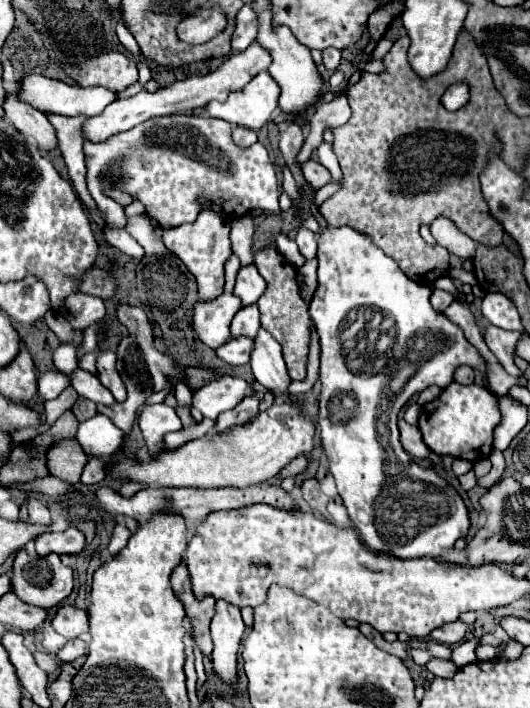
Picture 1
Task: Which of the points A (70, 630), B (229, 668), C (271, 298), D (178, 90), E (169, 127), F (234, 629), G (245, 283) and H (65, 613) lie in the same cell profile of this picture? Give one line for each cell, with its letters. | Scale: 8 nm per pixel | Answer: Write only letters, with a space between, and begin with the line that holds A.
A H
B F
C
D
E
G

